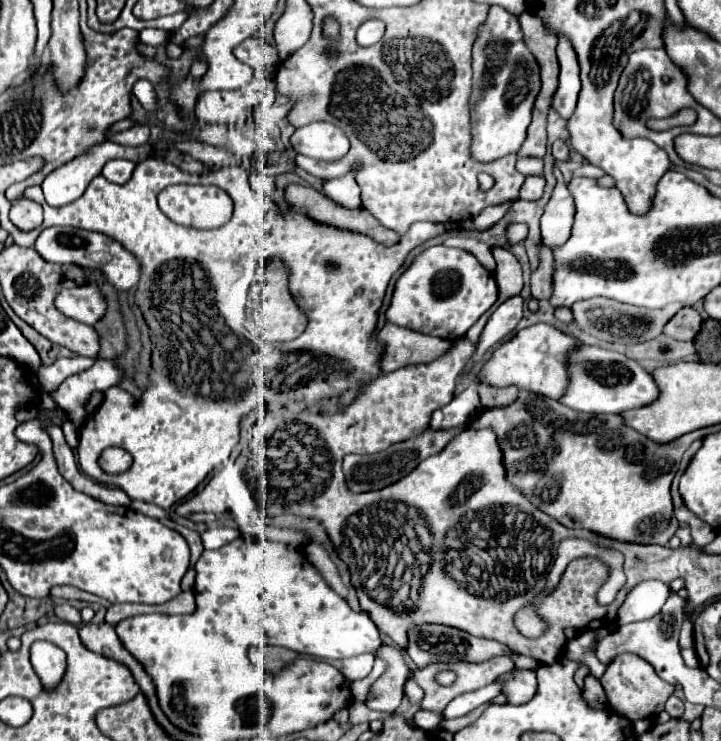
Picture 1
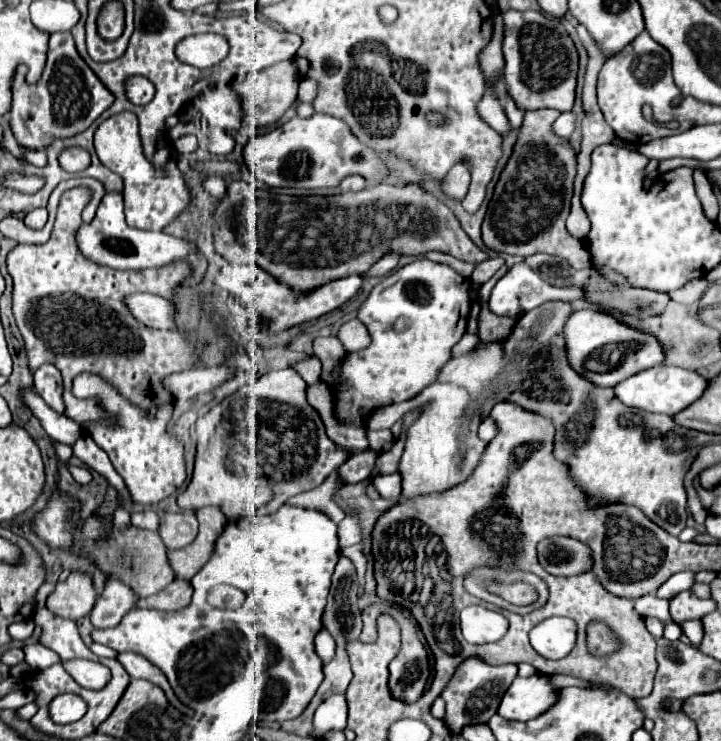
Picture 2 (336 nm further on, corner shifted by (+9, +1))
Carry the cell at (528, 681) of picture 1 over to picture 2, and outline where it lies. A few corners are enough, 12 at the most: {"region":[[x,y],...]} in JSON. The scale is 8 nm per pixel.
{"region":[[517,676],[498,708],[506,720],[532,720],[560,696],[552,676]]}

